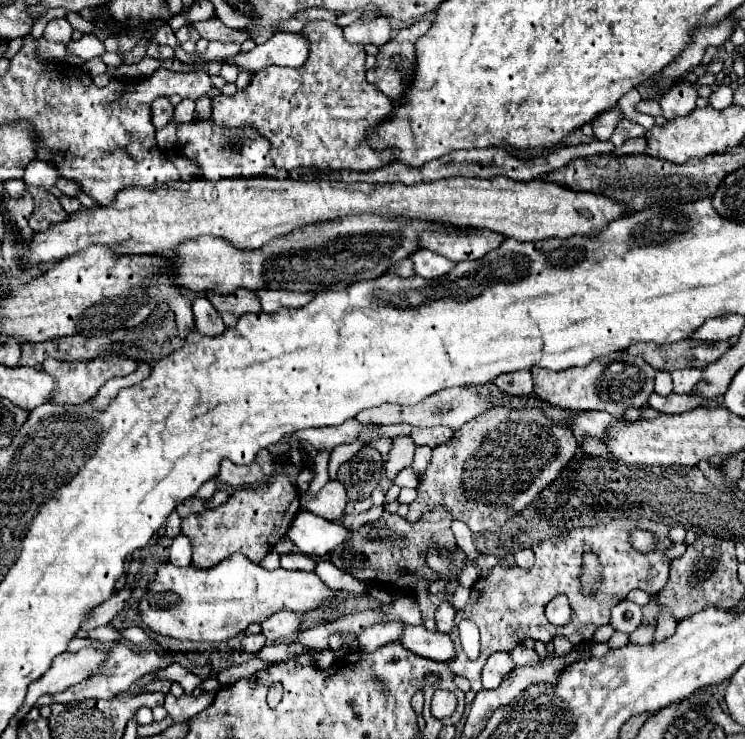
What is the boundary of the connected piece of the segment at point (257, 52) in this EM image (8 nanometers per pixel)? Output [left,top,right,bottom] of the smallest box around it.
[228,31,310,71]

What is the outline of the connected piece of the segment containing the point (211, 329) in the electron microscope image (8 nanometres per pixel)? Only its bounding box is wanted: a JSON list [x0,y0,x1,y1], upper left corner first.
[192,297,226,335]

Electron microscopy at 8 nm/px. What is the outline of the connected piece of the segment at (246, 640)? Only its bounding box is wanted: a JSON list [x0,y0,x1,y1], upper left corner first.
[242,633,266,655]

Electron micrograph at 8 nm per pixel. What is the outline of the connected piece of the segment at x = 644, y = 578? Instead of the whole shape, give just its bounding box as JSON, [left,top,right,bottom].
[448,517,674,691]

